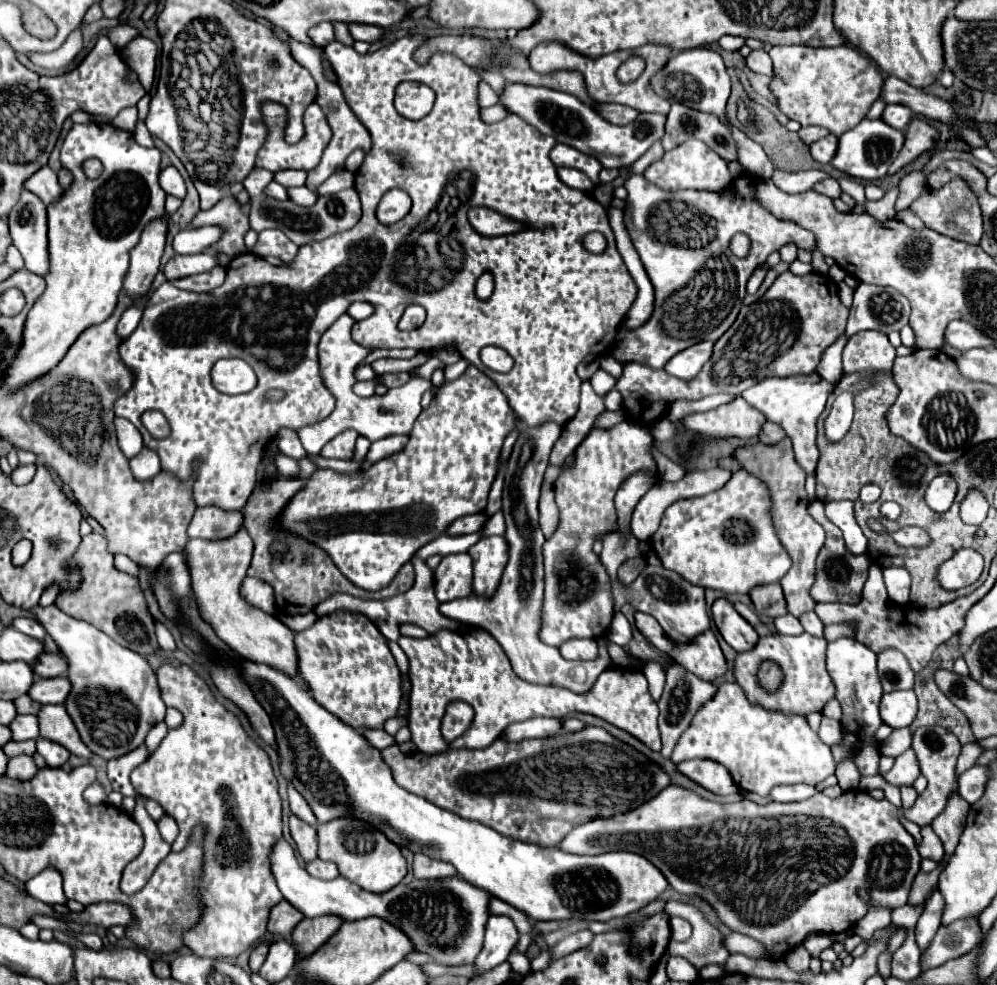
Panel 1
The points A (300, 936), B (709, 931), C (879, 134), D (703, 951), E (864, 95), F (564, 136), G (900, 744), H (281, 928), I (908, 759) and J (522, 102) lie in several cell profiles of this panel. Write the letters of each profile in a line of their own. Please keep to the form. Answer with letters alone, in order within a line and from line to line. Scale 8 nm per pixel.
A
B D
C
E
F J
G
H
I

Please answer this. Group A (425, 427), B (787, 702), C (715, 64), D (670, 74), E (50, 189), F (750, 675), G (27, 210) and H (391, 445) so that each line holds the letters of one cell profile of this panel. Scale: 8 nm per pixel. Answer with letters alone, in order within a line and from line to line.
A
B F
C D
E
G
H

